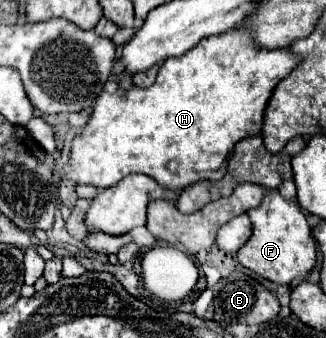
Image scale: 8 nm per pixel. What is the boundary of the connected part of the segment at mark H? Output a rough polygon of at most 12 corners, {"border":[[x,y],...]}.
{"border":[[242,30],[94,100],[62,178],[220,180],[298,64]]}

